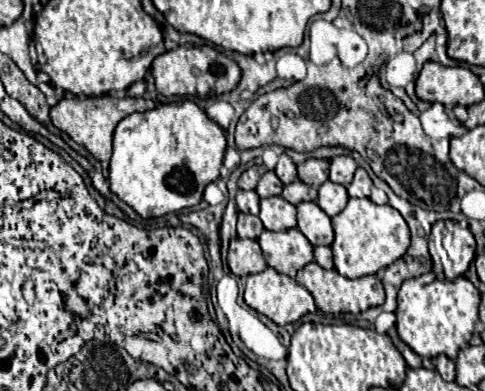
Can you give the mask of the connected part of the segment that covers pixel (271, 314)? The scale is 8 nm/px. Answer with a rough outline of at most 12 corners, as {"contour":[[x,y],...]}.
{"contour":[[272,267],[248,275],[244,301],[276,325],[314,313],[312,295]]}

